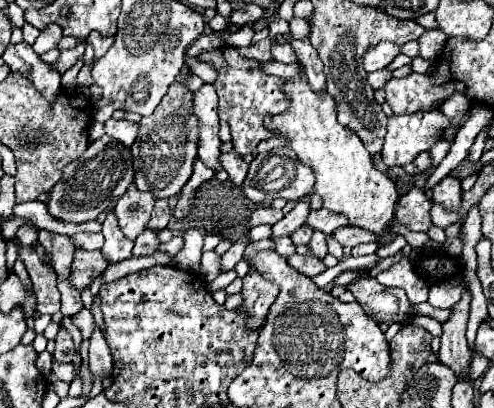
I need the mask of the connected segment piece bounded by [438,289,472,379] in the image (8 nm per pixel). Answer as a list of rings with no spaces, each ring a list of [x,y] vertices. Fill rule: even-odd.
[[[466,289],[460,301],[450,309],[452,315],[442,323],[442,345],[438,357],[444,365],[448,365],[458,379],[466,379],[466,371],[470,365],[470,349],[466,345],[466,325],[470,315],[472,293]]]

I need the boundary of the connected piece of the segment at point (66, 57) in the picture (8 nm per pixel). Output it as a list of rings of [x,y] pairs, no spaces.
[[[80,43],[78,47],[74,49],[68,49],[68,51],[62,51],[59,59],[52,65],[60,71],[60,74],[66,72],[80,57],[84,55],[84,43]]]

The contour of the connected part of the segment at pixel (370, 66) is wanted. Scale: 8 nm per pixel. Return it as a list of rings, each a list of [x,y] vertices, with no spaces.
[[[380,41],[376,47],[370,47],[370,49],[364,53],[362,65],[364,65],[364,69],[366,69],[368,73],[370,73],[370,71],[384,69],[398,53],[400,53],[400,47],[398,47],[398,45],[388,43],[388,41]]]

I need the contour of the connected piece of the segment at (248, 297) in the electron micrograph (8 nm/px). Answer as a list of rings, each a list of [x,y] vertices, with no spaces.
[[[250,269],[248,275],[244,277],[244,287],[242,287],[242,309],[250,315],[250,323],[248,327],[262,327],[266,313],[270,309],[270,305],[274,303],[276,295],[278,295],[278,287],[272,287],[270,281],[266,281],[260,271]]]

